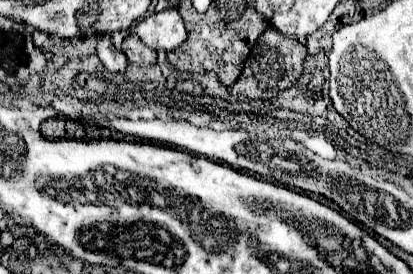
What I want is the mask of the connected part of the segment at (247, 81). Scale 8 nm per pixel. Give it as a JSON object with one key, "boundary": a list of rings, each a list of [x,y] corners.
{"boundary":[[[268,27],[264,31],[264,35],[256,41],[252,53],[248,55],[246,59],[246,65],[244,65],[244,71],[242,71],[242,77],[230,87],[230,93],[232,95],[250,95],[256,99],[256,91],[258,89],[258,83],[264,79],[264,81],[274,81],[274,93],[282,93],[284,89],[290,89],[302,75],[302,63],[306,59],[306,47],[300,43],[300,41],[292,41],[288,37],[280,37],[280,33],[276,33],[276,29]]]}

